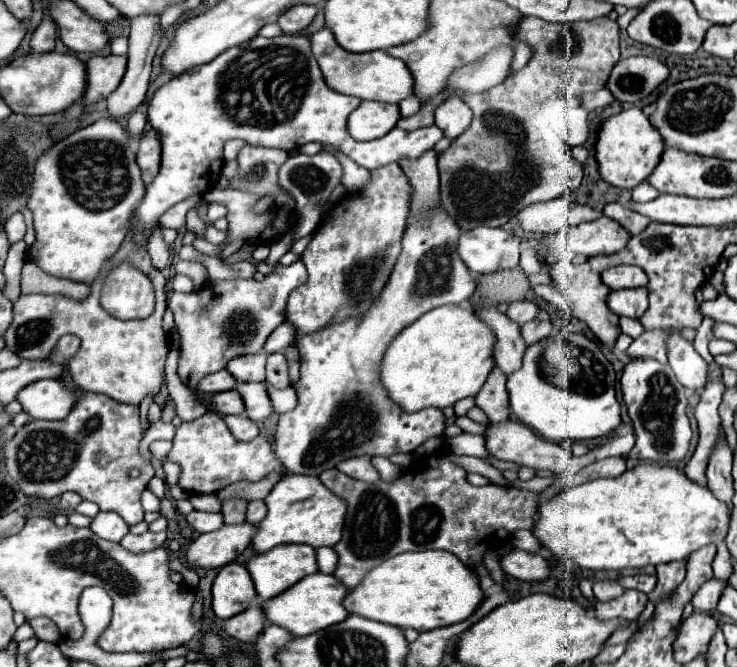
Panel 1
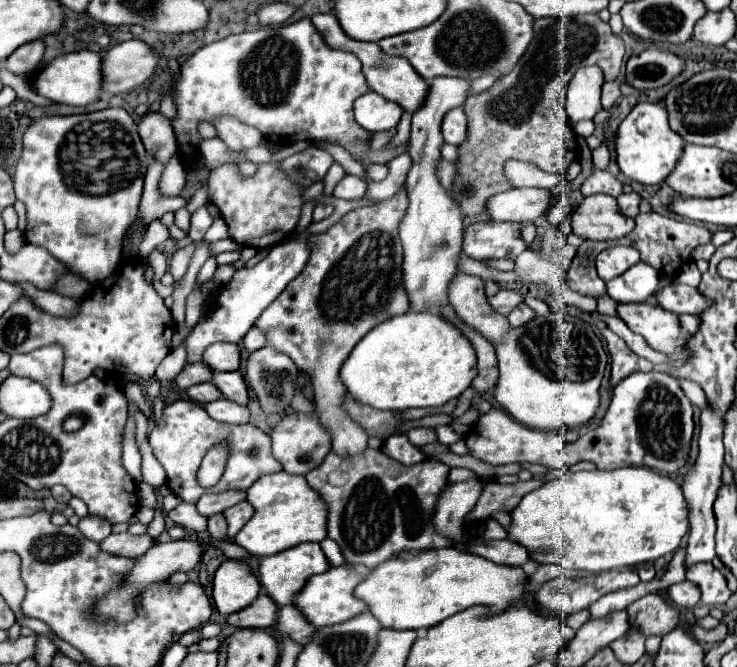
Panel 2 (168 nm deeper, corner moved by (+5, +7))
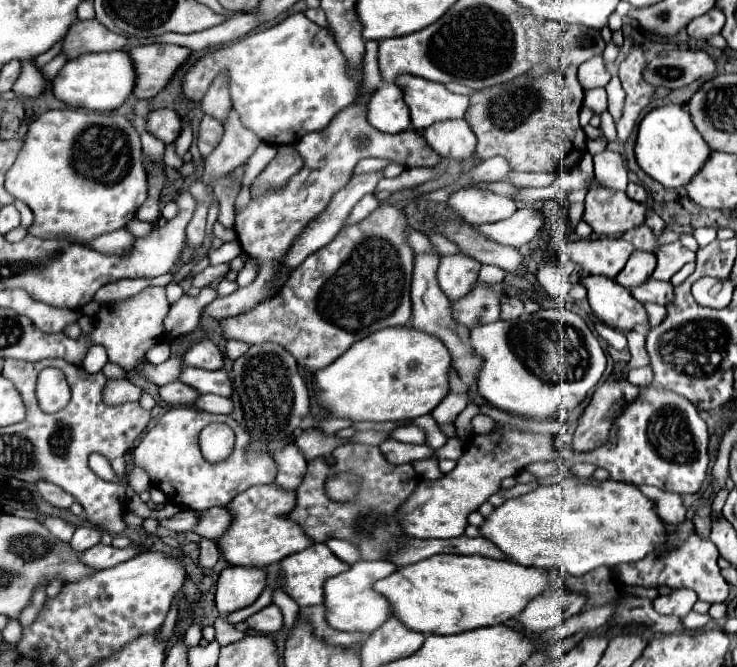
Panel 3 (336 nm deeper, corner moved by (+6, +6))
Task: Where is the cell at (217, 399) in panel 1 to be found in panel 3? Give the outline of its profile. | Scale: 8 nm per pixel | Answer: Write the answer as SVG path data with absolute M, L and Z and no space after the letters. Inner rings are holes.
M171 381L159 387L159 397L167 405L193 405L199 393L195 393L191 387L183 385L181 381Z

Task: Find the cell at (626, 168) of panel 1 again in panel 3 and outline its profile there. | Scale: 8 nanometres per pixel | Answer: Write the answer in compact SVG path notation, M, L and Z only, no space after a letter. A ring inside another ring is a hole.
M667 105L653 109L639 125L635 155L639 167L665 187L685 187L711 157L711 147L691 121L691 113L683 105Z

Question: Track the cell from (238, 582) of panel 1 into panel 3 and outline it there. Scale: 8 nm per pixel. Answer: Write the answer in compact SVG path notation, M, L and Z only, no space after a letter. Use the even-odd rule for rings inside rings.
M227 567L217 581L217 609L221 615L229 615L243 609L261 595L265 589L267 573L259 567Z

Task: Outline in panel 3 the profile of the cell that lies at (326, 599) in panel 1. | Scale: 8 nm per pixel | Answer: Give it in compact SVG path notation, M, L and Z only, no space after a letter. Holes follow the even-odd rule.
M359 561L351 565L349 571L331 577L325 583L325 607L329 611L327 623L339 631L361 631L361 633L373 633L379 629L389 615L393 613L391 603L373 589L373 583L395 573L399 567L389 561Z

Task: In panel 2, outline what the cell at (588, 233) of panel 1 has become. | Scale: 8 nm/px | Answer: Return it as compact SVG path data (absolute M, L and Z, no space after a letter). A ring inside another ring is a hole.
M606 194L588 196L572 216L572 232L576 236L582 236L584 240L616 240L616 238L630 234L632 228L634 228L634 220L624 216L618 210L616 200L612 196L606 196Z

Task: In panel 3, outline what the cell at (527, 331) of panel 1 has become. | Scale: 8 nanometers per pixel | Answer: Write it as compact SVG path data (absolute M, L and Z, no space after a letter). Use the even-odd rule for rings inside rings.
M501 295L501 319L515 319L523 313L523 301L517 297Z

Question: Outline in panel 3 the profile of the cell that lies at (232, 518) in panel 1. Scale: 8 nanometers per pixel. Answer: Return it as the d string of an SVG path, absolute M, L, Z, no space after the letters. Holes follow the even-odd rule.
M201 539L199 549L201 549L201 553L199 553L199 563L201 563L201 567L203 567L203 569L211 569L211 567L217 563L217 559L219 559L217 543L211 541L211 539Z

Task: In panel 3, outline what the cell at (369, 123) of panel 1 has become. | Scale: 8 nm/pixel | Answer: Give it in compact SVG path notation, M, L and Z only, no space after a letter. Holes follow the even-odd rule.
M395 83L381 85L369 101L367 117L371 125L383 133L401 133L409 129L411 117L401 87Z

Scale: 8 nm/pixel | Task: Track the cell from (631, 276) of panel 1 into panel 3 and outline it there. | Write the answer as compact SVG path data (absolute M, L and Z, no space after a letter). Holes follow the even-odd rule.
M593 237L567 241L563 255L589 275L605 275L613 279L623 269L633 249L635 247L621 237Z

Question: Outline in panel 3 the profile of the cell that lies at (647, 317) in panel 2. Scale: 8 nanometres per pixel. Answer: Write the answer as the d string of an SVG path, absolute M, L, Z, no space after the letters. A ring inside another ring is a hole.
M587 275L581 277L579 283L587 289L589 305L601 323L623 333L633 331L641 325L649 329L647 311L643 303L635 301L635 297L631 297L625 287L615 283L615 279Z

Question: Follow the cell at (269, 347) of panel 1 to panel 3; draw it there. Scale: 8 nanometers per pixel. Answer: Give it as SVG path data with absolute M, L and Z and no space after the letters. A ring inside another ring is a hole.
M227 341L225 349L223 349L223 355L225 355L227 359L237 359L237 357L241 357L243 353L247 353L247 349L249 349L249 345L243 343L243 341Z

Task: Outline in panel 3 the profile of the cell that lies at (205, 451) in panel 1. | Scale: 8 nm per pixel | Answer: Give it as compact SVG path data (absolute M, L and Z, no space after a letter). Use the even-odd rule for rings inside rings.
M173 407L169 409L159 423L147 431L141 443L133 449L133 465L143 469L151 483L161 489L169 503L187 507L193 511L209 509L209 507L193 507L193 505L213 505L225 507L235 495L243 493L253 485L267 485L275 481L275 461L273 457L255 457L255 453L247 453L249 437L247 431L235 423L229 415L211 415L199 411L195 407ZM207 423L227 423L235 431L235 449L233 453L219 463L209 463L199 451L199 431Z

